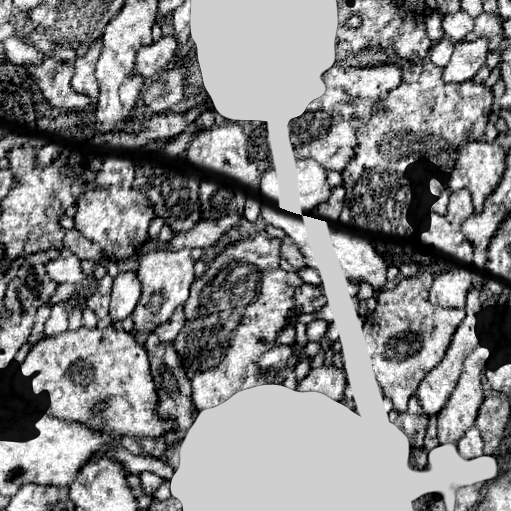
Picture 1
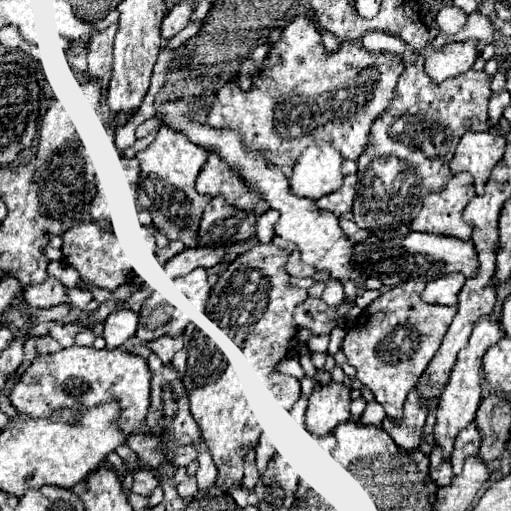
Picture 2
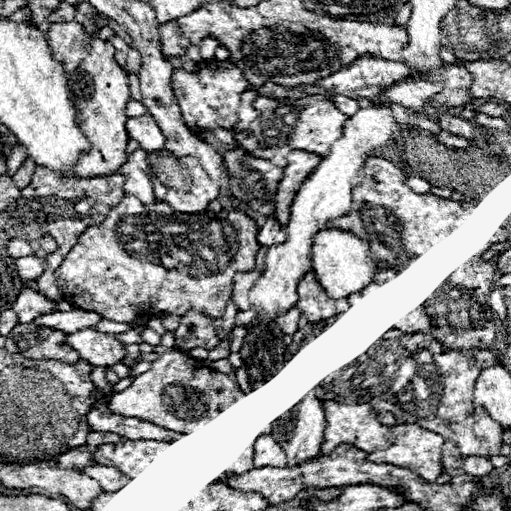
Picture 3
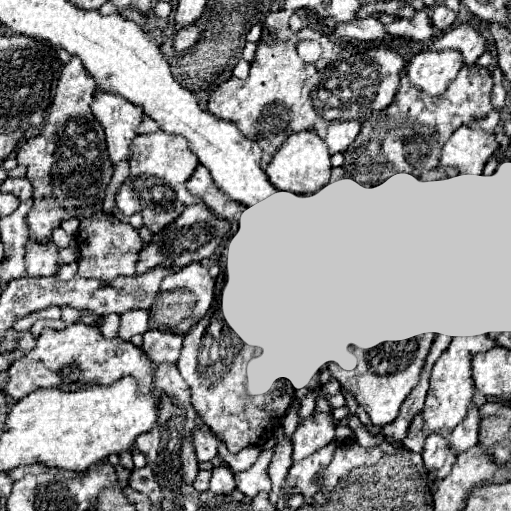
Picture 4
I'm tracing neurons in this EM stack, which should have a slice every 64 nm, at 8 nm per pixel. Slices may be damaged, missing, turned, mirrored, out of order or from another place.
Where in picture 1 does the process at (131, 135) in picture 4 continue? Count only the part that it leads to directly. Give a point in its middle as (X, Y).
(116, 70)

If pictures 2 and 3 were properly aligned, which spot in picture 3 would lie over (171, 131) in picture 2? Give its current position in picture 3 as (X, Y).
(342, 124)

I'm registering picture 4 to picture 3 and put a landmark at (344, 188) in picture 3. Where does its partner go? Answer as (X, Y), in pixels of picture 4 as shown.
(235, 144)

